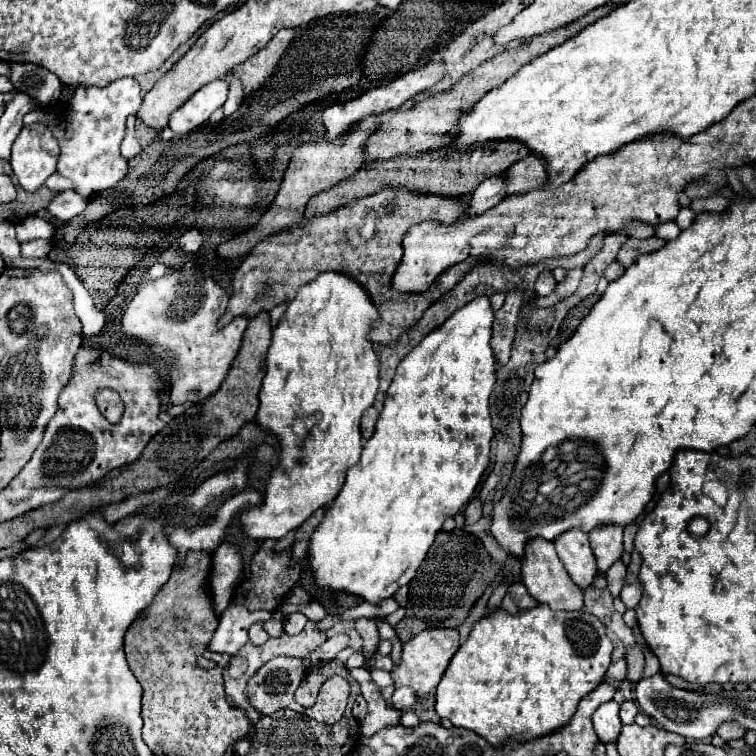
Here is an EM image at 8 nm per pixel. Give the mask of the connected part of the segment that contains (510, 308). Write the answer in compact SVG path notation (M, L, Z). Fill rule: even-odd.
M512 290L506 296L504 306L494 314L494 326L492 326L492 352L496 358L496 366L504 366L510 358L514 334L516 334L516 322L518 322L518 312L522 306L522 292Z

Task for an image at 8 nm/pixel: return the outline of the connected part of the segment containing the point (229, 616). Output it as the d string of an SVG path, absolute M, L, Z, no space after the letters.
M228 606L220 616L218 628L208 644L208 650L234 656L248 642L248 628L254 622L266 618L270 620L272 616L274 616L272 612L250 612L244 606Z

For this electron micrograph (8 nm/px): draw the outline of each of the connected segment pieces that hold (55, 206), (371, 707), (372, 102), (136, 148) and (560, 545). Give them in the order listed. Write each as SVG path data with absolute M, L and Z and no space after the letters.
M66 190L66 192L60 192L56 194L56 198L50 202L48 210L54 218L62 220L62 222L70 222L74 216L82 214L84 208L88 204L88 198L80 196L78 192L72 192L72 190Z
M354 668L354 670L350 670L350 674L358 680L358 684L362 688L362 696L368 702L368 714L362 720L362 736L376 734L384 726L398 726L402 712L398 712L396 708L388 708L388 704L384 702L382 694L380 694L380 688L372 680L370 672L366 668Z
M430 62L418 70L412 70L400 78L396 78L394 82L386 84L386 86L380 86L380 88L374 88L374 90L368 90L366 94L362 94L360 98L356 100L350 100L350 102L344 102L344 104L334 104L330 108L326 108L322 112L322 124L324 124L324 130L326 130L326 140L336 140L340 138L342 134L354 130L364 118L372 116L372 114L382 114L386 110L392 110L392 108L400 108L404 102L408 102L410 98L414 98L416 94L420 92L426 92L430 90L440 78L442 78L444 70L442 70L442 62Z
M128 118L128 122L126 122L126 134L124 134L124 140L122 140L122 144L120 144L120 154L122 154L126 160L130 160L130 158L134 158L136 154L142 152L142 146L140 146L140 142L136 140L134 122L136 122L136 118Z
M568 530L554 544L556 544L556 554L562 560L572 582L580 590L590 588L598 568L596 568L596 558L592 554L588 536L582 534L582 530Z

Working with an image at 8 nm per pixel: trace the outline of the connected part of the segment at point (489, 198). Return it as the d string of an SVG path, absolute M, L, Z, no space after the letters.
M502 174L498 178L488 178L478 186L470 198L468 198L468 208L464 210L466 216L478 216L484 214L486 210L494 208L502 200Z

